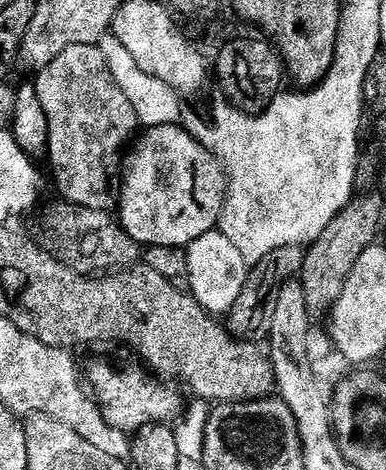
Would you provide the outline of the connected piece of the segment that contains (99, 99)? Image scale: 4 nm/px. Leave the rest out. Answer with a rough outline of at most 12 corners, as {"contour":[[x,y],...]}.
{"contour":[[97,44],[33,84],[63,198],[110,212],[140,128]]}

